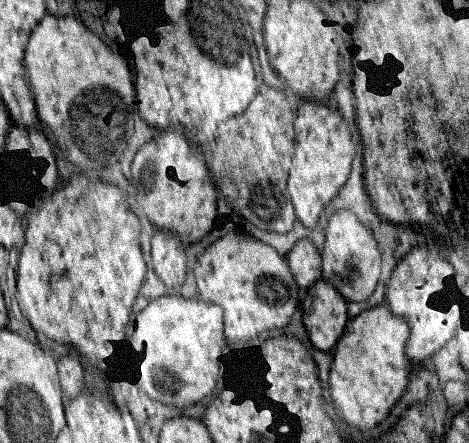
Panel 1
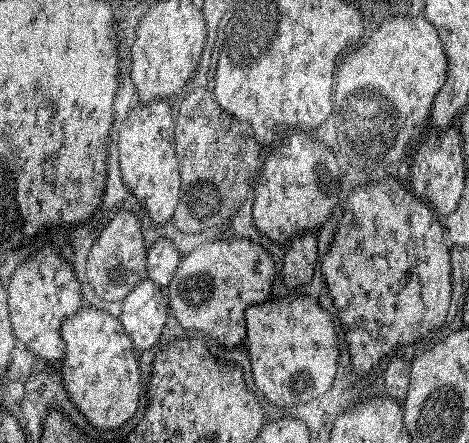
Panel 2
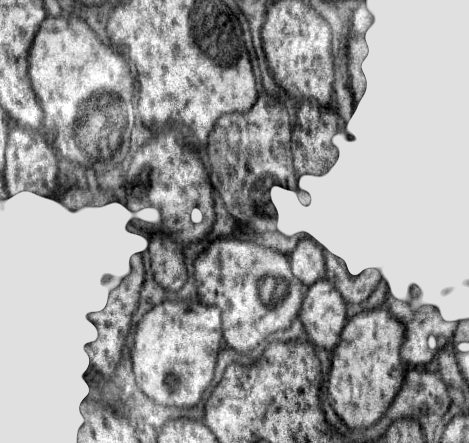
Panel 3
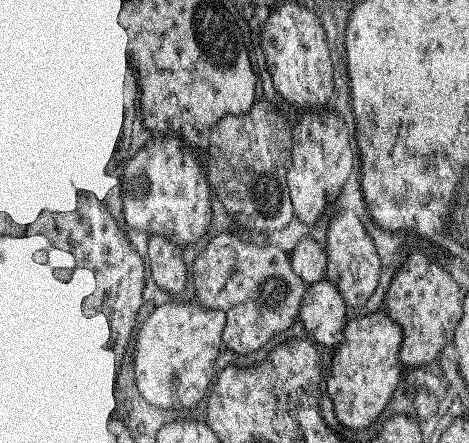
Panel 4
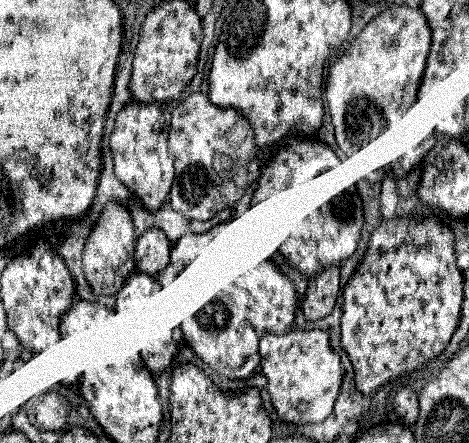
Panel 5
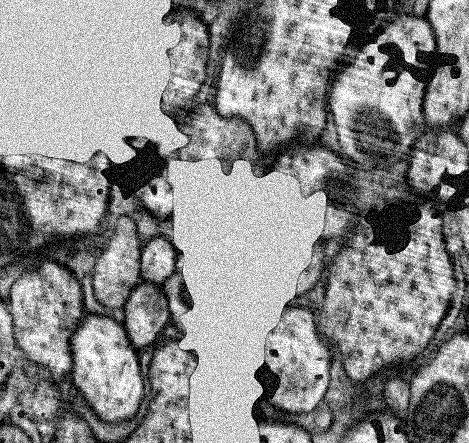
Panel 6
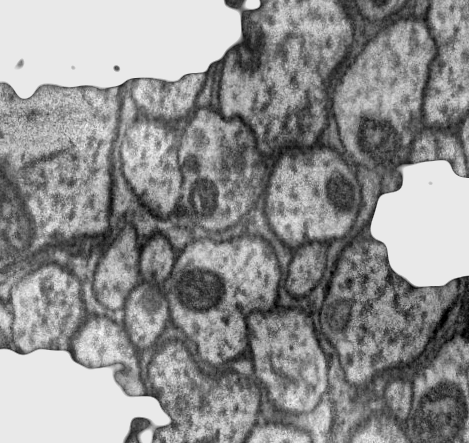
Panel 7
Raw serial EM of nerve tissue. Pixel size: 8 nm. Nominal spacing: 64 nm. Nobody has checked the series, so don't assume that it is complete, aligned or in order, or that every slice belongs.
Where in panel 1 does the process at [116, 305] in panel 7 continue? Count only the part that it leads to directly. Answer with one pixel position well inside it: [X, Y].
[351, 262]

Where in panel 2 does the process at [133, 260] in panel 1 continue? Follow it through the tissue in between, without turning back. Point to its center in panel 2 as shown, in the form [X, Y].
[389, 270]

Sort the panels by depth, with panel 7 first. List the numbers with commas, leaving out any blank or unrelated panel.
7, 6, 5, 4, 3, 2, 1

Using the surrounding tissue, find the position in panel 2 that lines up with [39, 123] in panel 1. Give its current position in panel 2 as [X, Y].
[429, 123]

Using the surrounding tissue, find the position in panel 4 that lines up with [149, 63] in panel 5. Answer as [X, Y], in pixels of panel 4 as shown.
[314, 71]

